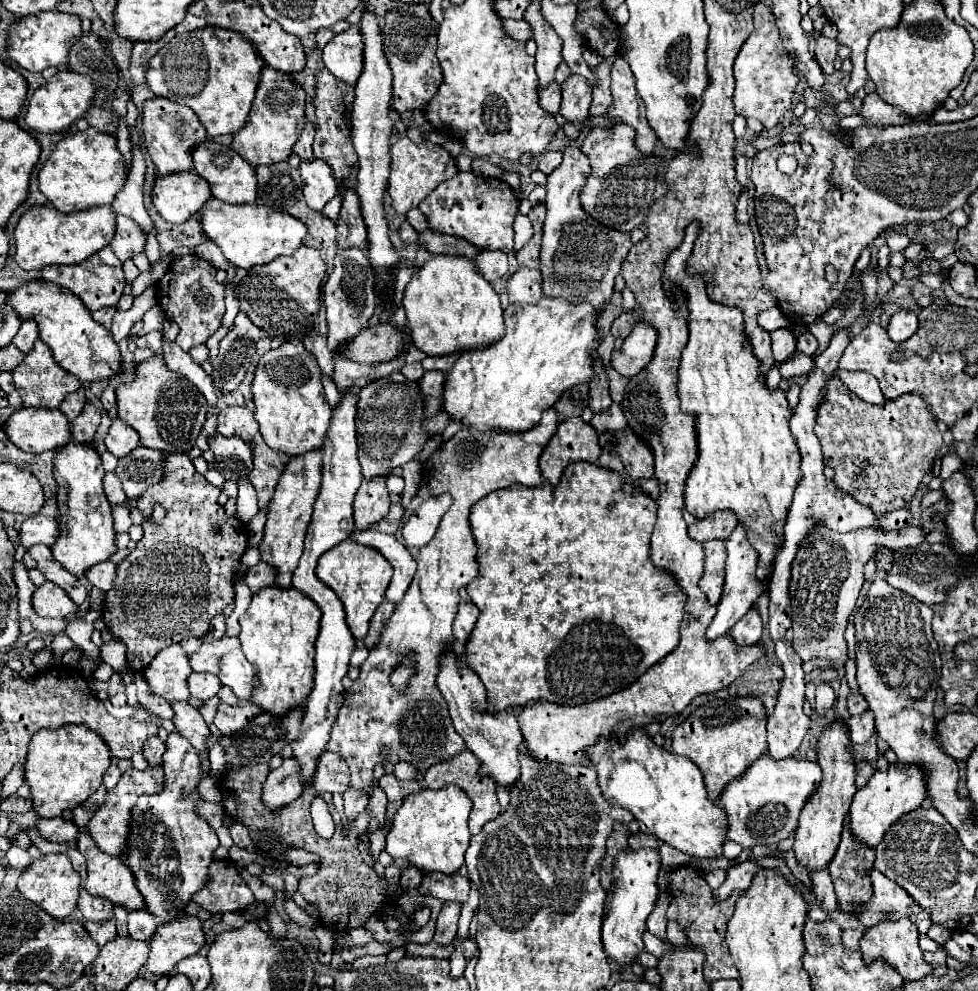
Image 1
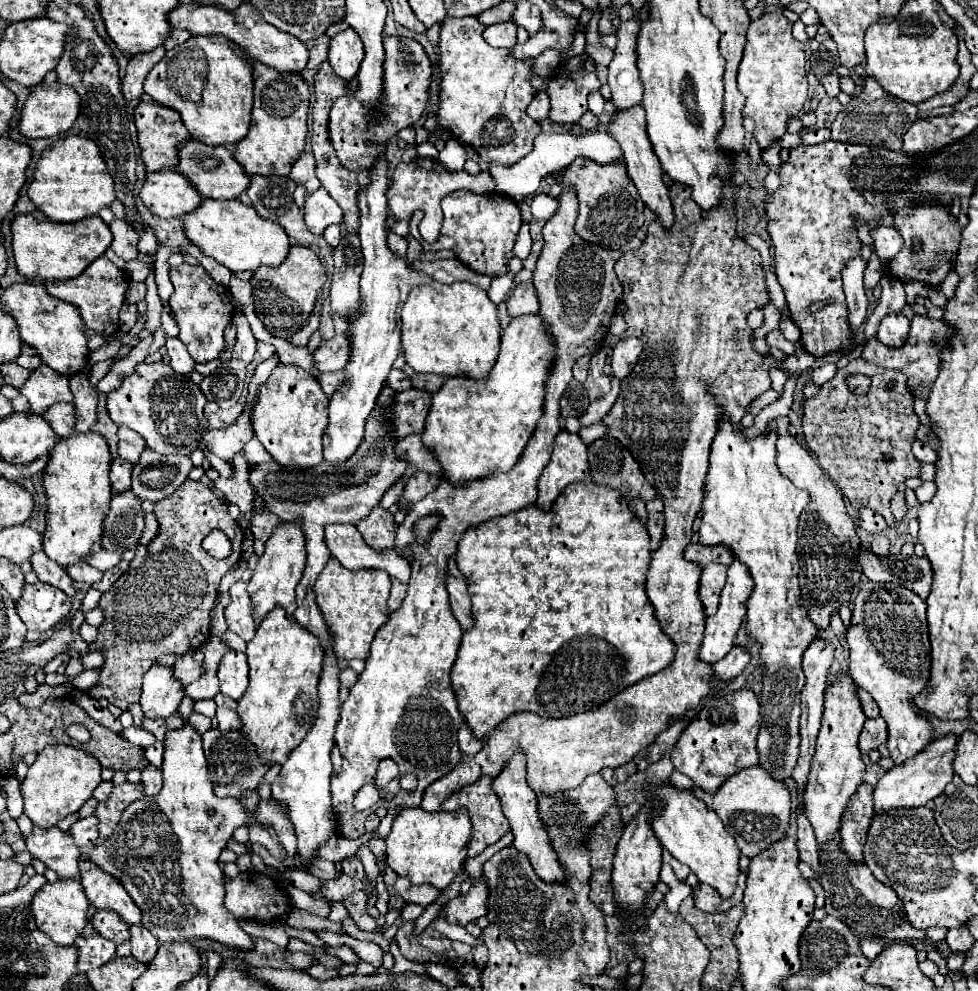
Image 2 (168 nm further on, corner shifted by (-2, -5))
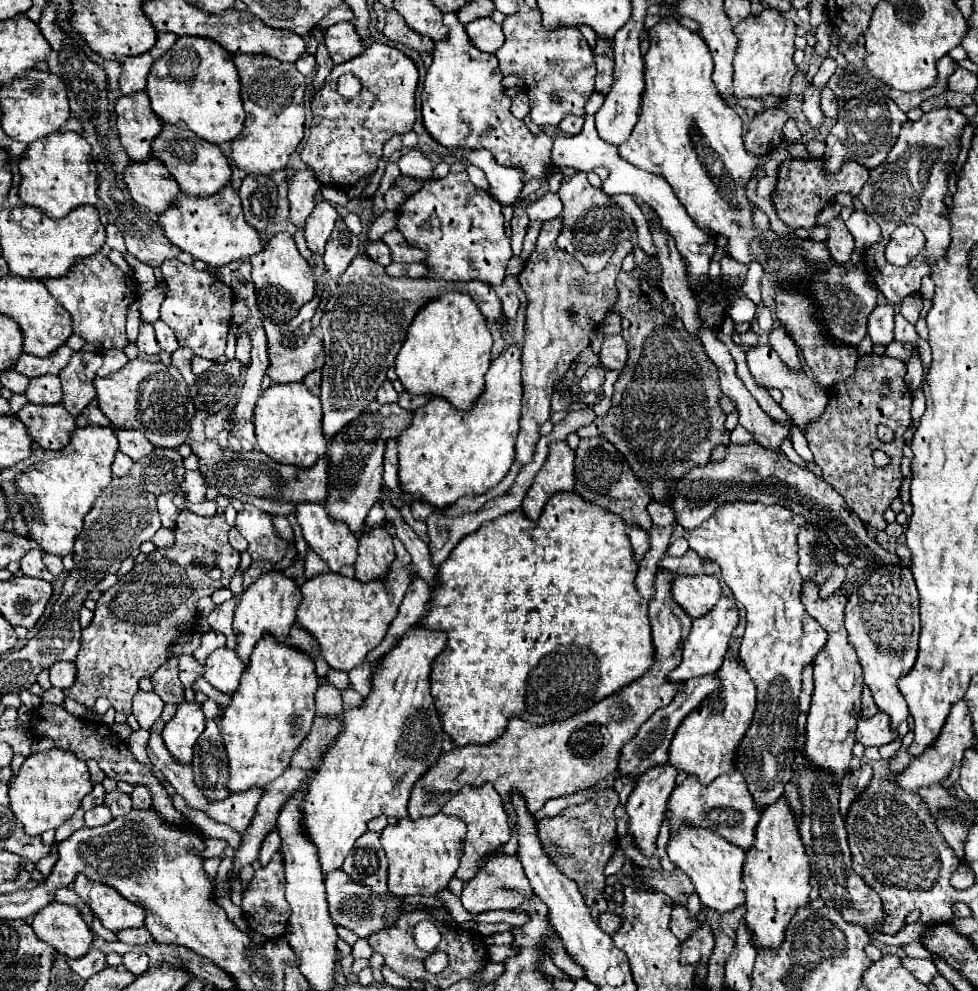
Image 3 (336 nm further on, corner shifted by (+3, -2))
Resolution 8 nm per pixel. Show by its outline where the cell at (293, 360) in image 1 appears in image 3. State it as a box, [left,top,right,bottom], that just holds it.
[255,383,327,467]

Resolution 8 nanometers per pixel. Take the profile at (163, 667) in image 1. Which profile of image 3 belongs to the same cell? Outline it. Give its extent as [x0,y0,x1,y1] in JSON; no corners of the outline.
[133,691,163,729]

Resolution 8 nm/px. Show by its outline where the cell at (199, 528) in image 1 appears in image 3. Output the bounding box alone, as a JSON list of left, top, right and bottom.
[65,507,239,715]

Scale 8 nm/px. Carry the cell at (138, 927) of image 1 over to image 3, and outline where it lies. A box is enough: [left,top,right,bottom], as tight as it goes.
[123,953,149,975]

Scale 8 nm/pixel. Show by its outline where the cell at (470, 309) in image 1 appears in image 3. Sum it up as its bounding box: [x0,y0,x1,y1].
[395,293,491,409]

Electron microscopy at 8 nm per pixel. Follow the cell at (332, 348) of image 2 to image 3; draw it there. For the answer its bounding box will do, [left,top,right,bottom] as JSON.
[263,319,325,383]

